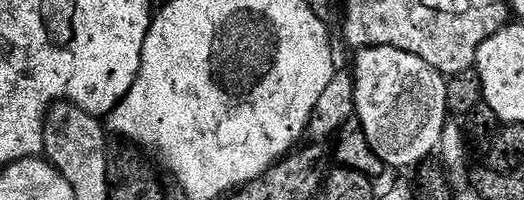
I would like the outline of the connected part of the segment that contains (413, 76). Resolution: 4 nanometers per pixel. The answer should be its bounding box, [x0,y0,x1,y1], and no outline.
[356,47,449,168]

